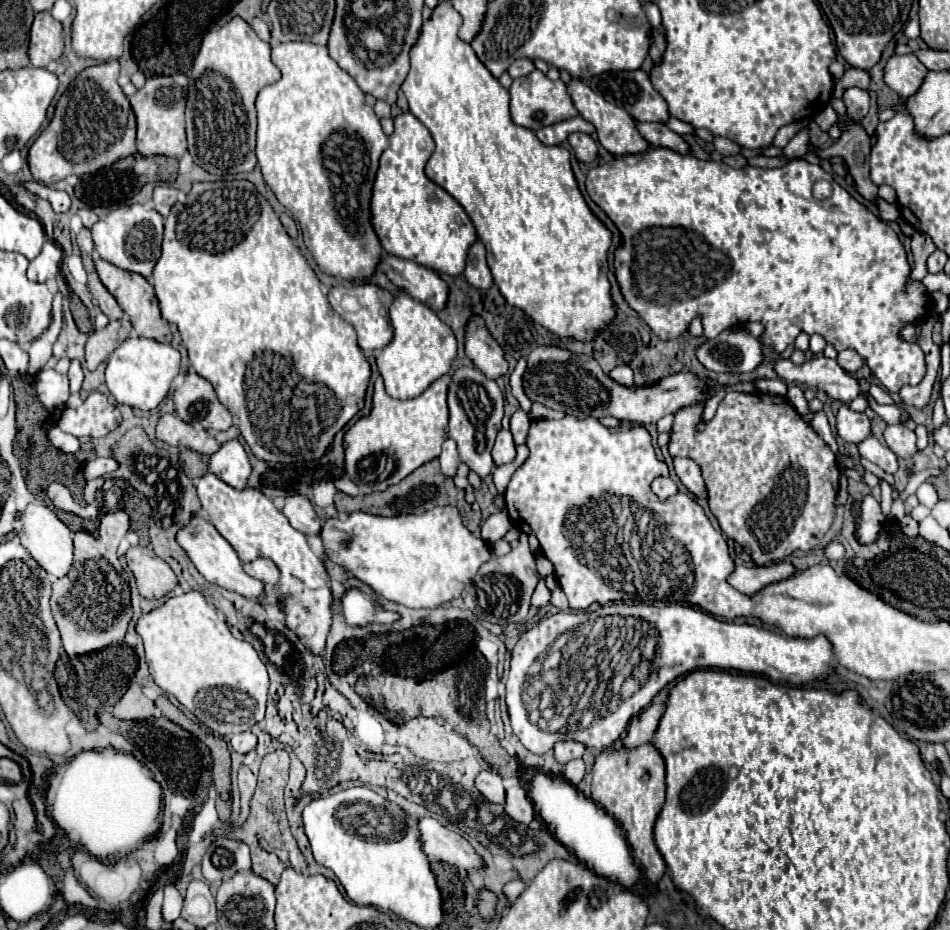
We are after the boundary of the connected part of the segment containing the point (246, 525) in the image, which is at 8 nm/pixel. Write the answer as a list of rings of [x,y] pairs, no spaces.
[[[207,472],[197,482],[197,494],[203,506],[203,514],[217,532],[233,546],[241,562],[255,558],[271,558],[281,570],[281,580],[275,590],[275,596],[283,602],[283,614],[289,628],[293,628],[301,642],[313,652],[321,654],[325,646],[327,632],[332,622],[331,590],[327,588],[327,572],[323,558],[319,558],[307,544],[305,534],[295,530],[283,512],[255,488],[235,490],[229,484],[221,482],[213,472]]]

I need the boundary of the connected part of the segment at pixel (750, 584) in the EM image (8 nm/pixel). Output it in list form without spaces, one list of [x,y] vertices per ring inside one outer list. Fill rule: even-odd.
[[[781,562],[775,566],[763,566],[763,568],[737,564],[735,570],[727,576],[727,582],[735,590],[739,590],[741,594],[755,594],[771,582],[779,582],[783,578],[789,578],[793,572],[795,572],[793,566],[787,562]]]

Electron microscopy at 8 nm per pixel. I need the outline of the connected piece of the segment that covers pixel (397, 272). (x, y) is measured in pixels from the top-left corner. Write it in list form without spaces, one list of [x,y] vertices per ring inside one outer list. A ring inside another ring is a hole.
[[[391,254],[381,260],[379,270],[385,272],[397,288],[405,288],[415,300],[425,302],[435,312],[447,306],[449,284],[437,272]]]

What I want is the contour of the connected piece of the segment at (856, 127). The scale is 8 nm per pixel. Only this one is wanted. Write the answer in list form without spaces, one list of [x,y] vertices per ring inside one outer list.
[[[847,114],[839,118],[841,124],[841,138],[825,150],[815,150],[817,156],[831,160],[833,156],[843,156],[845,162],[849,164],[849,174],[855,182],[855,190],[875,202],[877,198],[877,186],[869,178],[869,154],[871,154],[871,144],[869,144],[869,134],[861,126],[861,122],[851,120]]]

